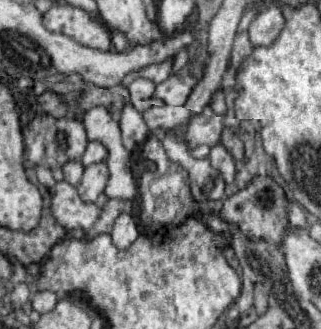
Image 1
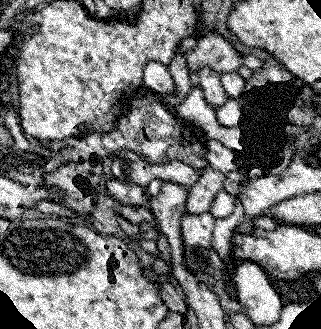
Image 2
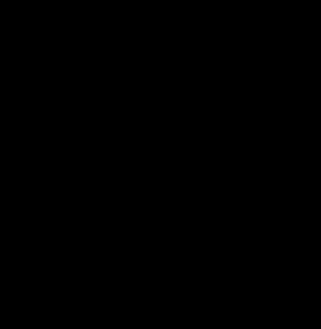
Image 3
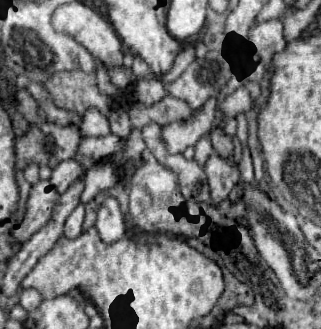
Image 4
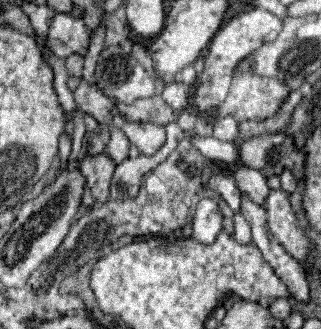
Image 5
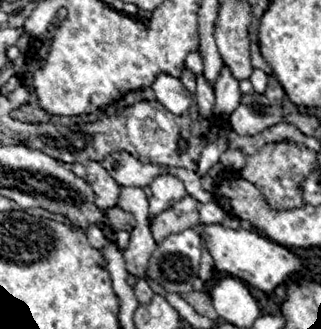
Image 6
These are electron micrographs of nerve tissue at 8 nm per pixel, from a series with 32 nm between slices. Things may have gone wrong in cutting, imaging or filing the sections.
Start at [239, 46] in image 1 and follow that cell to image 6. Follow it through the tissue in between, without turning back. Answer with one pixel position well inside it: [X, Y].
[143, 296]

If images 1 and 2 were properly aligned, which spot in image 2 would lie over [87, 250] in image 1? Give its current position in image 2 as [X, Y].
[170, 38]

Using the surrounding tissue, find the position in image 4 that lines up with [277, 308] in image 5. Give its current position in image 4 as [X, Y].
[33, 299]

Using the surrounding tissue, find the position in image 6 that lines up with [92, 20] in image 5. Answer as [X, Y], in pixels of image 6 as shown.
[184, 322]

